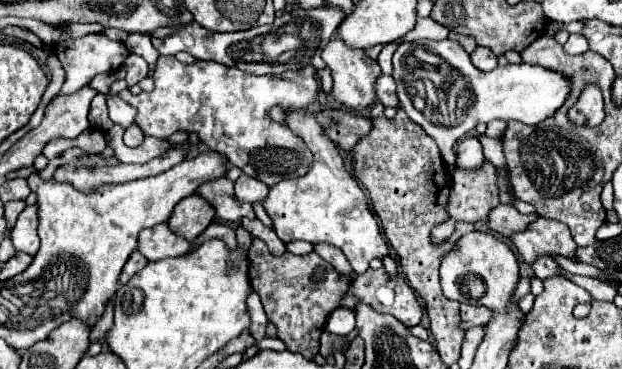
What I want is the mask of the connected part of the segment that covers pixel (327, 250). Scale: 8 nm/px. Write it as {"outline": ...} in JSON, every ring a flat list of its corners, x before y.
{"outline":[[314,244,314,252,322,260,326,260,330,266,334,266,334,270,338,270,342,276,352,276,354,274,354,270,350,270,350,262,342,254,342,250,338,250,330,244]]}

